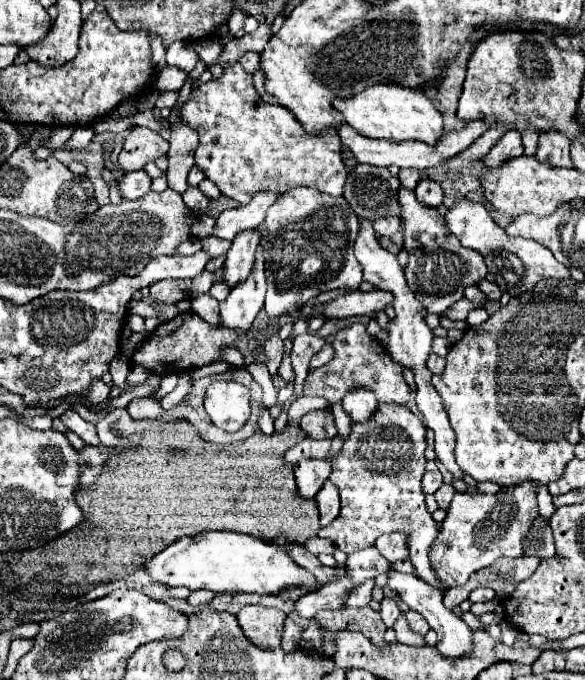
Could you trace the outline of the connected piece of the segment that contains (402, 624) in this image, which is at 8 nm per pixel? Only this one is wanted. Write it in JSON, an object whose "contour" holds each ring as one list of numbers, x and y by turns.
{"contour":[[400,616,394,624,394,630,396,630,396,640,402,642,402,644,408,644,408,646,426,646,424,642,424,634,416,634,410,630,408,626,408,620,404,616]]}

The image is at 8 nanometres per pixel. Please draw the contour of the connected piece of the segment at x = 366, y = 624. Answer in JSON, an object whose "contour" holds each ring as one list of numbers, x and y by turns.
{"contour":[[344,606,340,610,322,610,320,614,316,614,316,620,320,622,322,628,328,630,348,628,354,632,362,632,368,640,372,640,376,648,386,648,388,644,384,640,386,624,382,622,380,612,372,610,370,606,362,606,362,608]]}

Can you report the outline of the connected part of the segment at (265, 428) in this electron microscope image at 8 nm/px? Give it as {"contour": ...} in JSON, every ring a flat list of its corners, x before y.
{"contour":[[260,408,260,412,258,412,258,428,264,434,272,434,274,432,274,418,270,416,268,408]]}

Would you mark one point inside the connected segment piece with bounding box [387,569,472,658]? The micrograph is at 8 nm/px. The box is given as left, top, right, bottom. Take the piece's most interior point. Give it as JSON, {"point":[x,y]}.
{"point":[454,636]}

